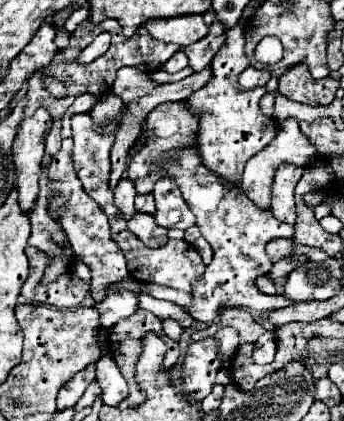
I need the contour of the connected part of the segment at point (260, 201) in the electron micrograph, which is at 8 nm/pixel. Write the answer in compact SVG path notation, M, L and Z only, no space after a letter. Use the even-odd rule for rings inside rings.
M287 119L283 123L279 123L277 135L273 137L273 141L259 151L257 155L253 155L243 171L241 177L241 189L243 193L259 207L259 209L269 209L271 205L271 183L273 183L273 175L277 171L279 165L283 163L293 163L293 165L309 165L311 161L317 161L319 157L315 155L315 147L307 141L307 137L303 137L303 133L299 131L299 123L295 119Z

